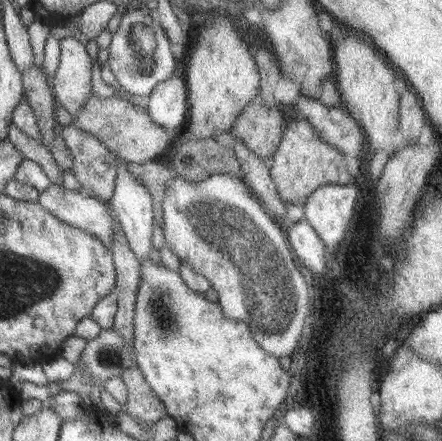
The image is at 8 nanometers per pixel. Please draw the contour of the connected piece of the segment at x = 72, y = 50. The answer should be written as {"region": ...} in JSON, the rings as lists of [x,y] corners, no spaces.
{"region":[[[79,37],[61,39],[59,66],[50,80],[55,103],[75,118],[79,107],[93,94],[91,56],[85,46],[86,41]]]}

